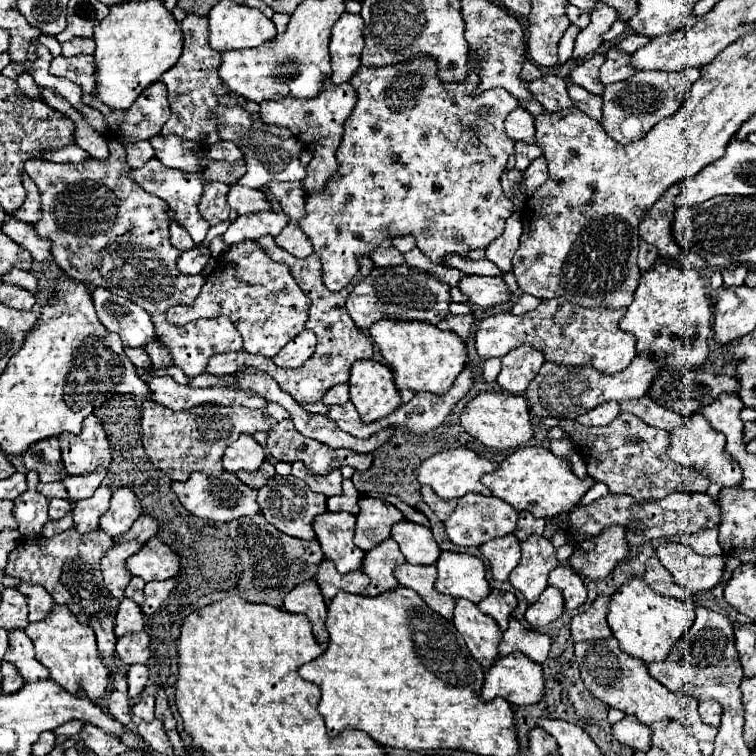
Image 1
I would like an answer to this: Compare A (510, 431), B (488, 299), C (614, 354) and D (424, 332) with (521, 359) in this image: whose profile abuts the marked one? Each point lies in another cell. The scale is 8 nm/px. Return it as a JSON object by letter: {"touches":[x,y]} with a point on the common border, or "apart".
{"A":{"touches":[511,393]},"B":"apart","C":{"touches":[531,346]},"D":"apart"}

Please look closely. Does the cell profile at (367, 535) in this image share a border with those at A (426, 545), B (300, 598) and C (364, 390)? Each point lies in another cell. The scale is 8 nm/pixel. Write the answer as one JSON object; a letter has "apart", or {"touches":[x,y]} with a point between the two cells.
{"A":{"touches":[394,525]},"B":"apart","C":"apart"}

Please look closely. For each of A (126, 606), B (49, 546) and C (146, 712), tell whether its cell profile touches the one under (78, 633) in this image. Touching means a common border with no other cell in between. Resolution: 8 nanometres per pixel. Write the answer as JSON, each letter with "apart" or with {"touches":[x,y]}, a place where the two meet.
{"A":"apart","B":{"touches":[95,638]},"C":"apart"}

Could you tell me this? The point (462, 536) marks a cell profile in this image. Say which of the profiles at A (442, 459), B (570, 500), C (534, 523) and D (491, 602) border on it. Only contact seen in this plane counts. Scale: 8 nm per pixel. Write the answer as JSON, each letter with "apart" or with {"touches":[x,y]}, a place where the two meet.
{"A":{"touches":[475,492]},"B":{"touches":[506,502]},"C":{"touches":[516,522]},"D":"apart"}

